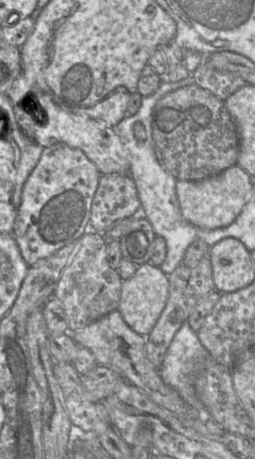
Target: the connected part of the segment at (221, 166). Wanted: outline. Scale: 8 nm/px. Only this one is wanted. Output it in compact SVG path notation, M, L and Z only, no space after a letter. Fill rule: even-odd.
M196 84L161 97L152 111L152 137L159 164L176 180L202 181L237 165L239 138L225 102Z

